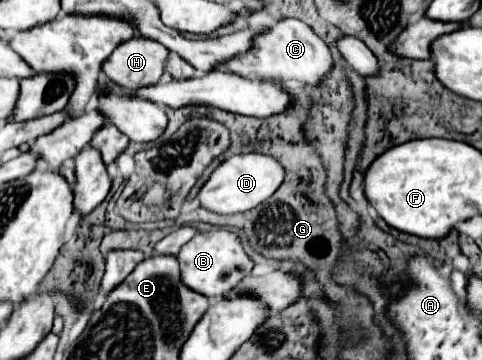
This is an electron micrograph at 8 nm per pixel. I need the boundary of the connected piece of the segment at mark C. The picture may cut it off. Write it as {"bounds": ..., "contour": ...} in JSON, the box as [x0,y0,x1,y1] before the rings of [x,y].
{"bounds":[217,20,333,86],"contour":[[[283,20],[265,34],[253,38],[253,48],[247,54],[231,58],[225,66],[217,66],[219,70],[229,70],[239,76],[257,74],[261,78],[281,78],[281,80],[297,80],[305,86],[319,86],[329,76],[333,68],[333,56],[327,44],[303,22],[299,20]]]}

